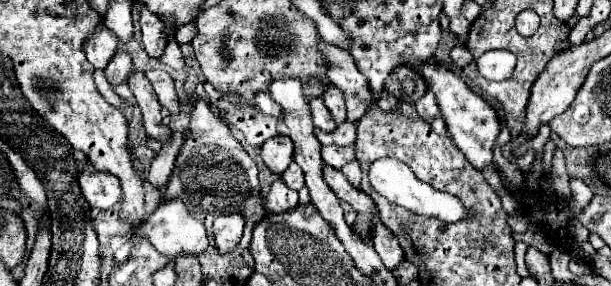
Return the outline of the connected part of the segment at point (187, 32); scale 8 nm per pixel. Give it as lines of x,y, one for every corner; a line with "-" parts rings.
186,23
184,27
178,27
176,29
176,41
182,45
182,43
190,43
194,37
196,37
196,25
194,23

